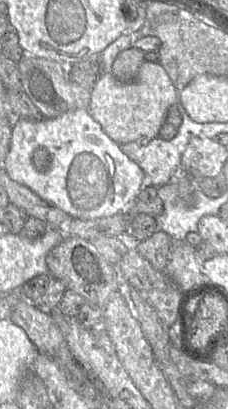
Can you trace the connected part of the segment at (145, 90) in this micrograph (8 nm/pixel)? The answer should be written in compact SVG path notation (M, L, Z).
M145 60L134 81L123 83L111 73L103 73L91 89L88 112L104 132L118 145L159 136L168 109L178 101L179 93L160 63Z

